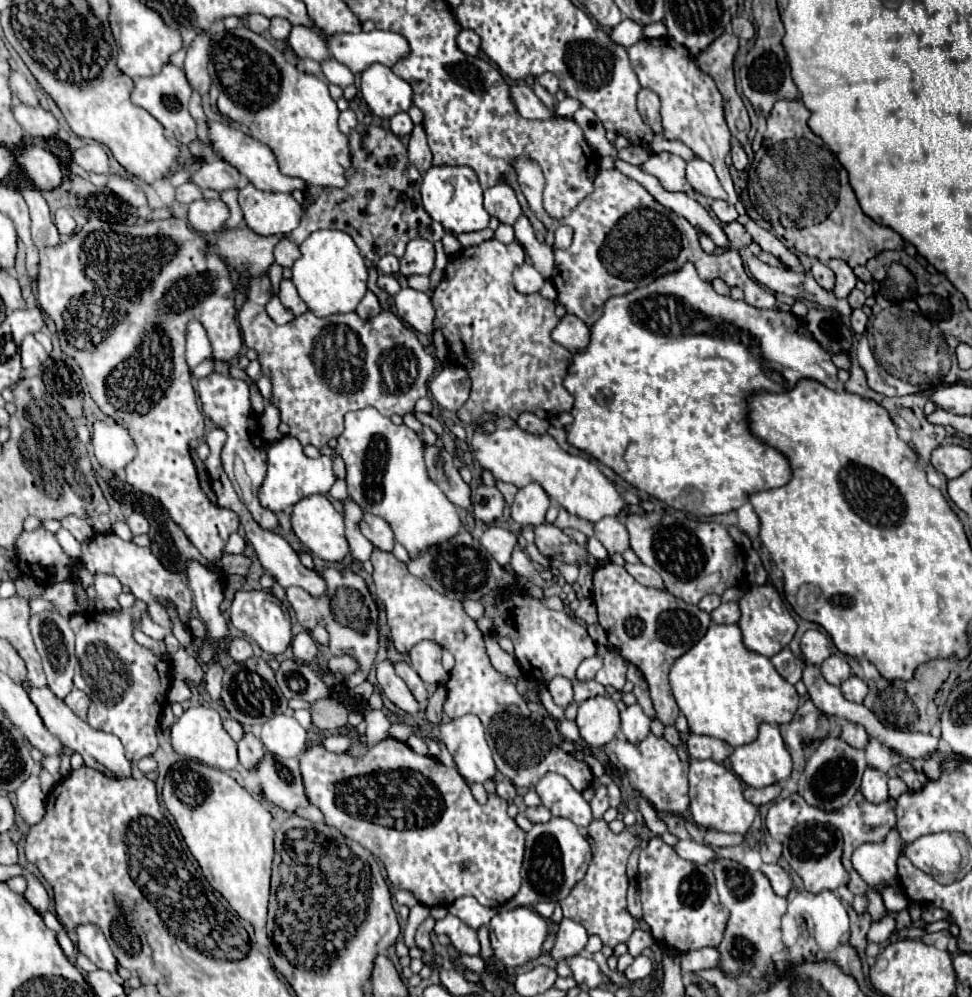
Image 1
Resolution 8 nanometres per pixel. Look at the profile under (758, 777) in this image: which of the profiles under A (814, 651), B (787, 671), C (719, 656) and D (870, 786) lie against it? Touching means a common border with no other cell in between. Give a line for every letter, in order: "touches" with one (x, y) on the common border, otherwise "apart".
A: apart
B: apart
C: touches (757, 733)
D: apart

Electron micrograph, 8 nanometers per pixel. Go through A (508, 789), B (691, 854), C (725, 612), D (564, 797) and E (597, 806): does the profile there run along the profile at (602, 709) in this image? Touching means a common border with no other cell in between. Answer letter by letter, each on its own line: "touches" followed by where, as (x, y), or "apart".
A: apart
B: apart
C: apart
D: apart
E: apart

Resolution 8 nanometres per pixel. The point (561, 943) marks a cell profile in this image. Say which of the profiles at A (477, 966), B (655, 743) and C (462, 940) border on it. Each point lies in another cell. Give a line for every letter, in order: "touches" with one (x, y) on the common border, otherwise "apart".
A: apart
B: apart
C: apart

